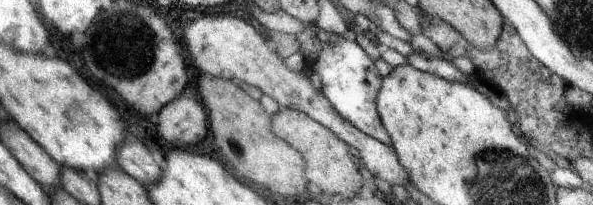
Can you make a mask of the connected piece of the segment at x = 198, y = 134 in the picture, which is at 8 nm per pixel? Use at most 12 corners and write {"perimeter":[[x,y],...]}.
{"perimeter":[[178,97],[156,127],[168,143],[193,148],[208,133],[200,101]]}

